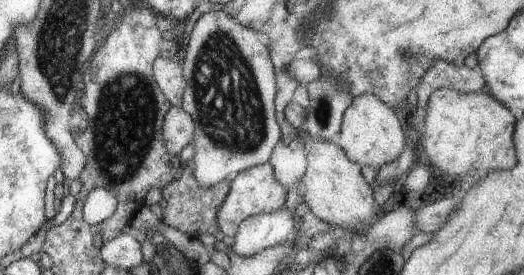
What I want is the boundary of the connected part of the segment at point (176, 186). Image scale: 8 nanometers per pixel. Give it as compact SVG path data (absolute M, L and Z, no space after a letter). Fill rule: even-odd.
M182 165L177 177L170 180L160 191L162 199L165 201L165 208L162 209L162 221L175 230L180 230L185 234L196 238L201 232L214 234L218 230L216 214L219 205L228 191L231 176L221 179L218 183L204 187L200 185L193 176L191 165Z

